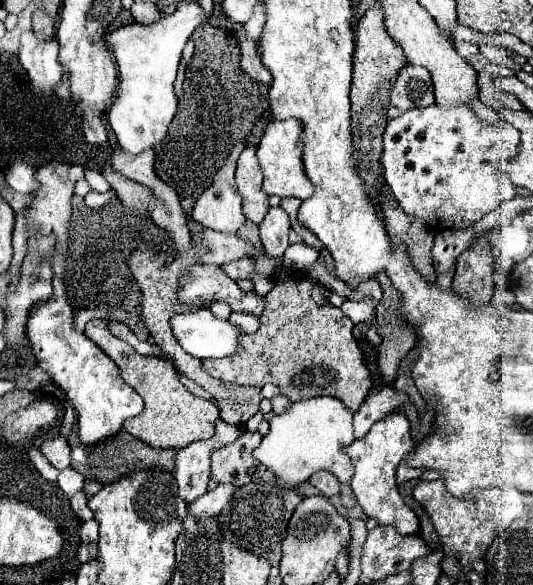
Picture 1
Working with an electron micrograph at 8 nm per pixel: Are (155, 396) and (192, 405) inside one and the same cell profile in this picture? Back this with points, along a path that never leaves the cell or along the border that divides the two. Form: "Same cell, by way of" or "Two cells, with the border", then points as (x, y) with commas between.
Same cell, by way of (184, 407)

